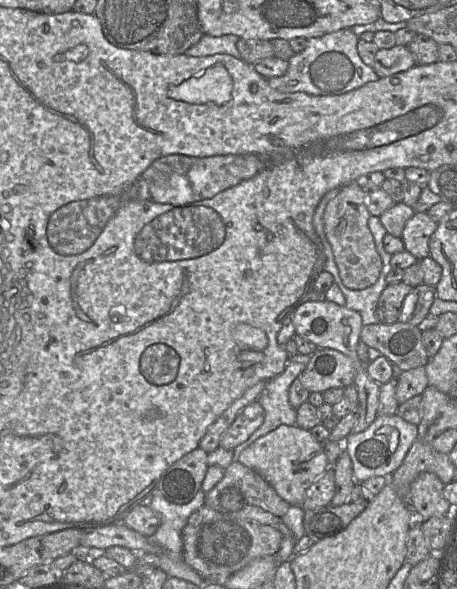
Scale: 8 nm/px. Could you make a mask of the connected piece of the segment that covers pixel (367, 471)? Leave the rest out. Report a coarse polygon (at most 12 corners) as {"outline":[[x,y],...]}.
{"outline":[[377,416],[343,442],[353,477],[390,477],[418,426]]}

